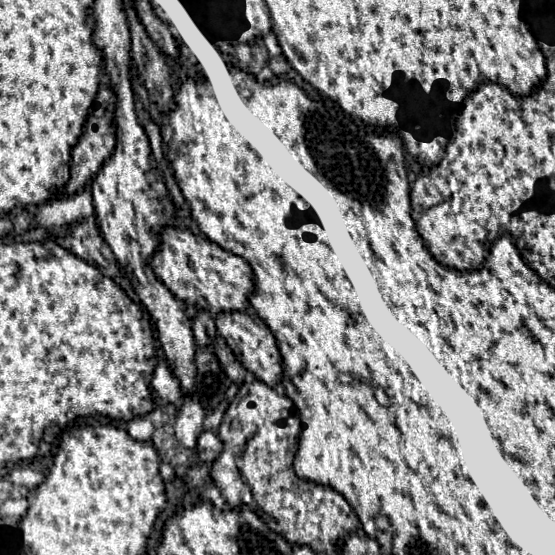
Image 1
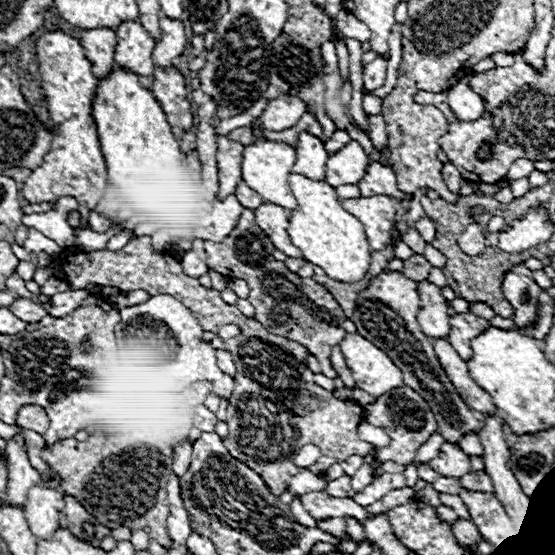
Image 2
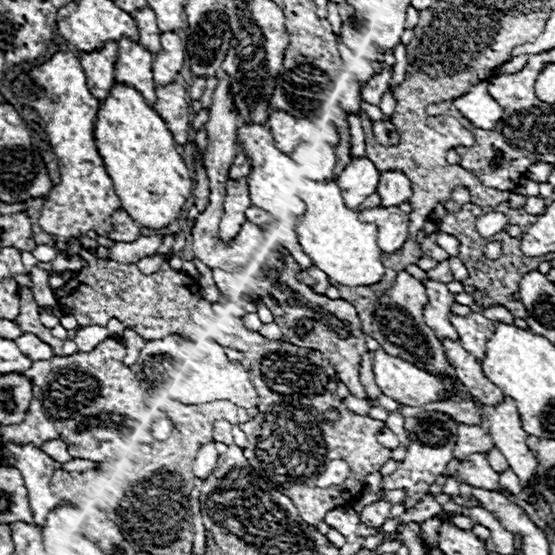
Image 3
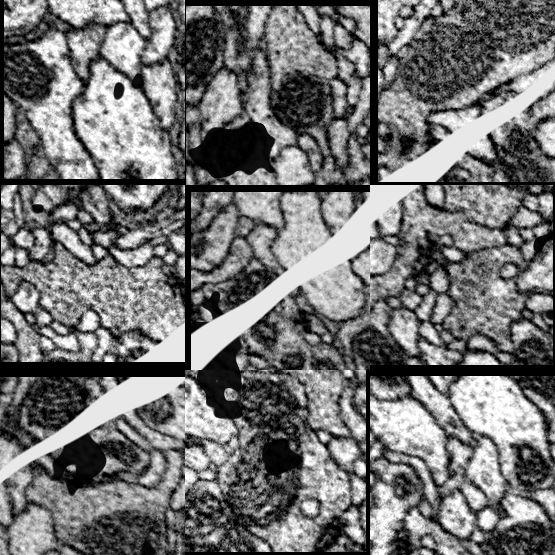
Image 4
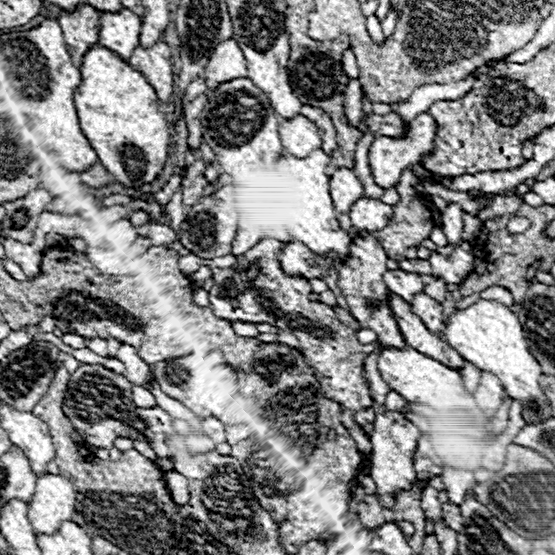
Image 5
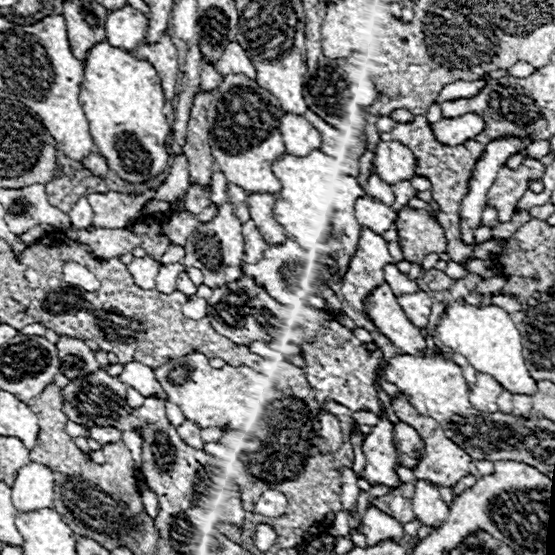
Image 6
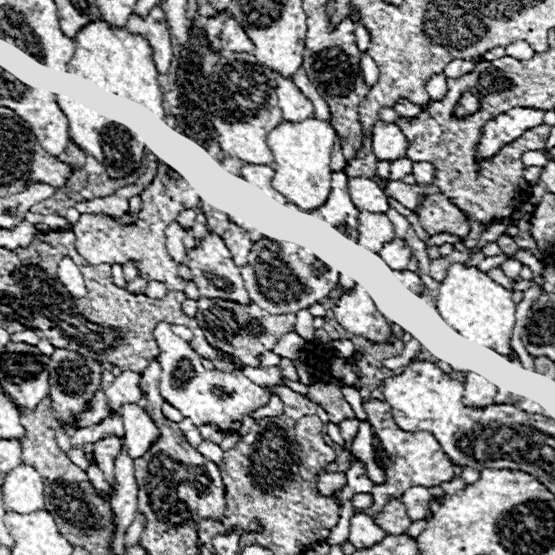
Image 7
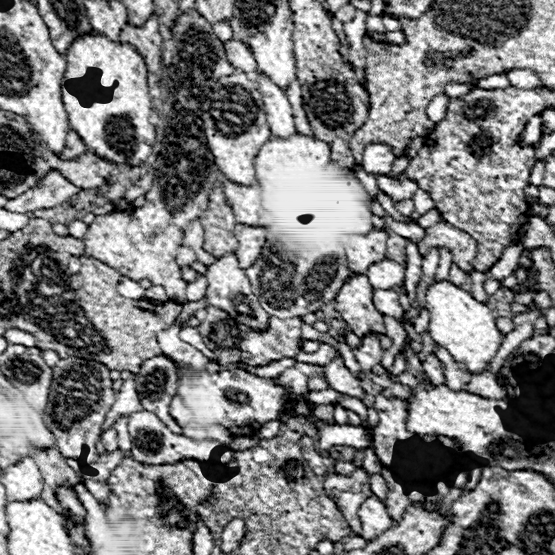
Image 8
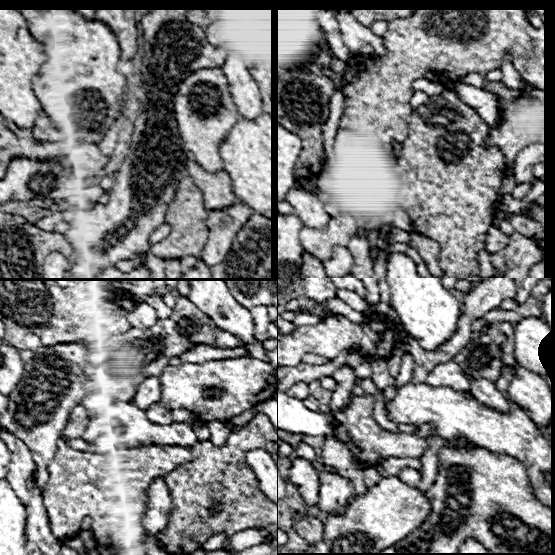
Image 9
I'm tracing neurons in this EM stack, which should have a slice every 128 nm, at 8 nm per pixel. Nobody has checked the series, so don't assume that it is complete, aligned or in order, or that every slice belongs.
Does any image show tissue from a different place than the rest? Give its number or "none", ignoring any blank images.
1

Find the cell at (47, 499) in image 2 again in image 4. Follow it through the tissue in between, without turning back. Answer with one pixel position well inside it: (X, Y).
(32, 532)

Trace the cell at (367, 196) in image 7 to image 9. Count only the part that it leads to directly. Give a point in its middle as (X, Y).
(305, 204)

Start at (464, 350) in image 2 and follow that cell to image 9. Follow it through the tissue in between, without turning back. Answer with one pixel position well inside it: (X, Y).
(349, 278)

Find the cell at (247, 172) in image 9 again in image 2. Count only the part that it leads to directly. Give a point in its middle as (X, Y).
(331, 238)

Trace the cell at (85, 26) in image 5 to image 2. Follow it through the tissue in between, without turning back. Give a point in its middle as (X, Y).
(99, 45)

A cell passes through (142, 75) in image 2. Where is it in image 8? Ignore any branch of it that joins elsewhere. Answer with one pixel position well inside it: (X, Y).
(105, 17)

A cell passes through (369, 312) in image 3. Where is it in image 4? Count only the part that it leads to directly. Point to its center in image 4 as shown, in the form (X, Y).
(506, 30)

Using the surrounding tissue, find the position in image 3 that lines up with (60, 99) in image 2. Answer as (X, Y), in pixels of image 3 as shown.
(70, 135)

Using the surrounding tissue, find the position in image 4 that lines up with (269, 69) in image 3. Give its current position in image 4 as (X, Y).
(262, 83)

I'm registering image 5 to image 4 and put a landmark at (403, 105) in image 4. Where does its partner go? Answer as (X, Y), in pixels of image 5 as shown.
(405, 85)

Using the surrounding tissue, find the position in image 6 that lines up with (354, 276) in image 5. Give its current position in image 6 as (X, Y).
(360, 282)

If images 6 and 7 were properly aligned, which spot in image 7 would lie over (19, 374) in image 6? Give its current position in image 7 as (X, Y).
(16, 383)

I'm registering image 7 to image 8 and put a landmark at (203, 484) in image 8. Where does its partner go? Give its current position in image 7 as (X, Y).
(195, 479)

